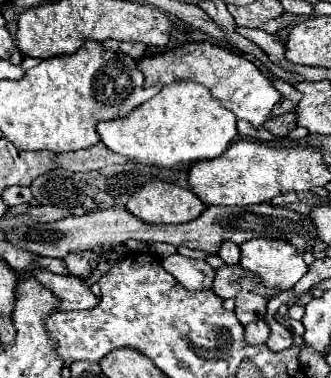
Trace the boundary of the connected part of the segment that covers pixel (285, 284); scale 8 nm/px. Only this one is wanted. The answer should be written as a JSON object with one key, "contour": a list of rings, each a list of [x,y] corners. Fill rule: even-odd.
{"contour":[[[252,239],[240,245],[240,265],[260,279],[260,285],[276,289],[278,293],[288,291],[306,275],[306,263],[302,251],[286,241],[274,239]]]}

